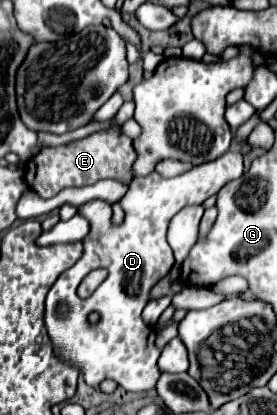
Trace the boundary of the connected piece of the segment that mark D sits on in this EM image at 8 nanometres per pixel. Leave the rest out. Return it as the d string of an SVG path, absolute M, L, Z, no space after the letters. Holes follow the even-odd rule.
M228 152L214 162L194 166L192 170L174 176L162 178L158 172L148 176L136 176L120 206L124 210L124 222L120 226L112 224L112 208L108 202L92 200L78 206L78 214L88 220L90 232L84 236L82 258L58 276L54 286L46 296L46 328L56 346L56 354L66 358L70 364L78 366L84 372L84 380L88 386L100 386L102 380L112 378L122 388L130 392L144 392L156 386L160 378L158 356L160 350L154 346L156 332L144 324L140 318L150 288L168 274L174 264L172 248L166 240L166 230L170 218L180 212L184 206L202 204L206 198L214 196L226 182L240 178L244 172L242 154ZM106 268L108 278L94 290L94 294L86 300L78 298L76 288L82 278L94 270ZM66 304L66 316L60 316L58 308ZM90 312L100 314L100 322L90 326L86 322Z

